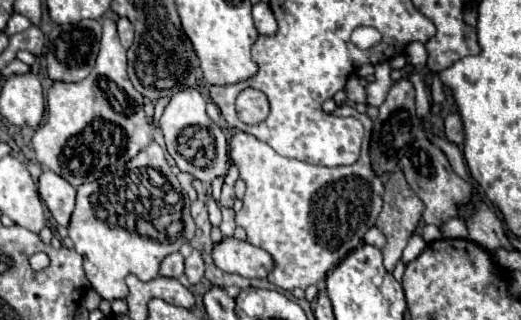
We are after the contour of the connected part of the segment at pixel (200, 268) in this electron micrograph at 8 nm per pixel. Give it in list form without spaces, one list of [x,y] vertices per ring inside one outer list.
[[[192,249],[192,253],[186,257],[186,277],[192,285],[200,283],[200,279],[204,277],[204,259],[196,249]]]

